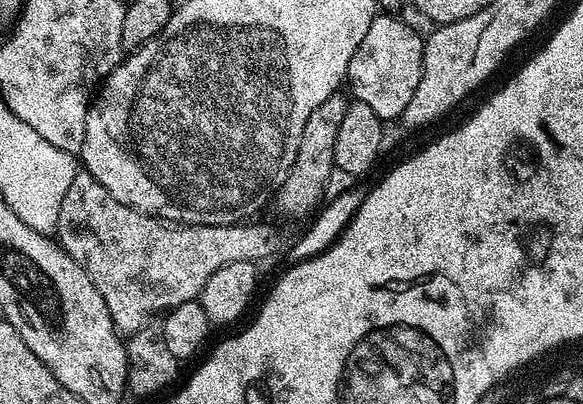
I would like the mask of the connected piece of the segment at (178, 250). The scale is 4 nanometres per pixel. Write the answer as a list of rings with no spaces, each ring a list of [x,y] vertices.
[[[78,171],[74,175],[74,183],[70,183],[62,199],[54,237],[78,264],[84,266],[94,287],[98,287],[98,295],[106,301],[106,311],[110,311],[116,332],[121,335],[137,333],[155,318],[152,317],[155,313],[164,315],[182,303],[197,300],[202,287],[206,287],[206,279],[210,279],[214,271],[226,267],[226,263],[261,263],[276,249],[276,233],[268,225],[241,223],[173,227],[134,207],[126,207],[126,203],[118,203],[118,199],[114,199],[114,195],[110,195],[110,191],[106,191],[106,187],[86,171]]]

